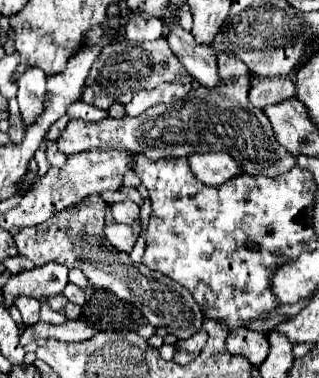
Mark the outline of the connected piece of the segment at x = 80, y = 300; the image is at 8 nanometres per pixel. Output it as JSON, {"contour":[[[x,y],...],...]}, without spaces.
{"contour":[[[71,282],[65,286],[63,294],[67,296],[69,302],[75,302],[75,304],[79,304],[79,306],[85,304],[85,290],[79,288],[79,286],[75,286],[75,284],[71,284]]]}

